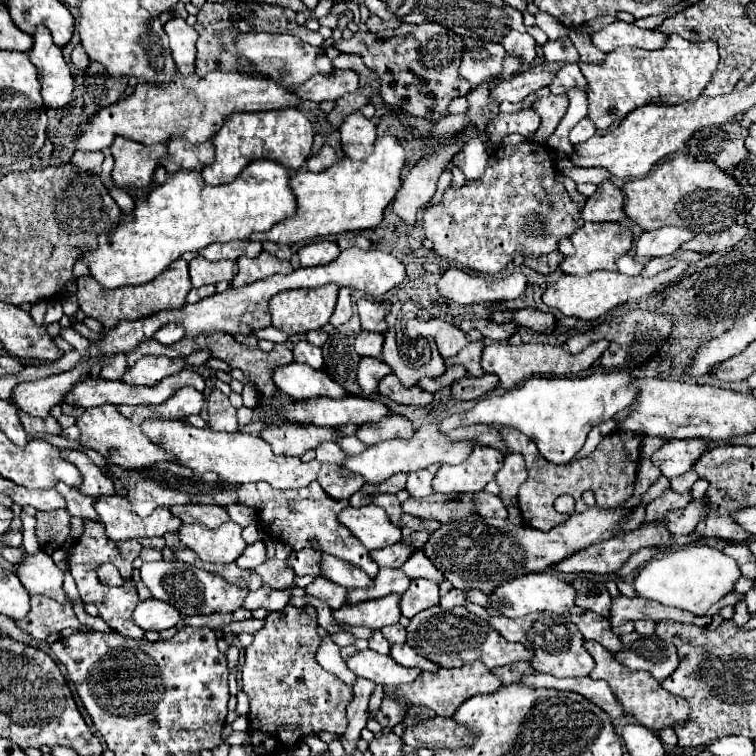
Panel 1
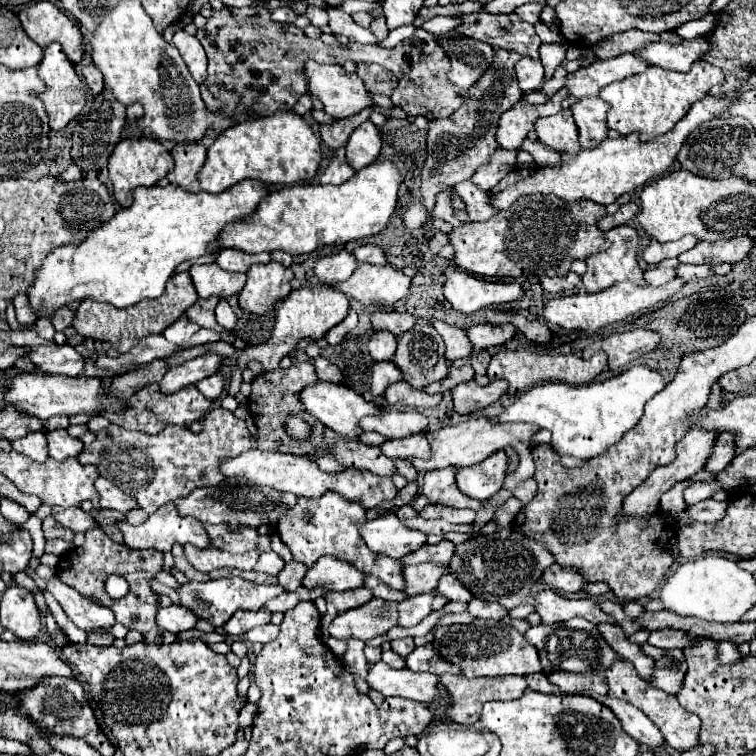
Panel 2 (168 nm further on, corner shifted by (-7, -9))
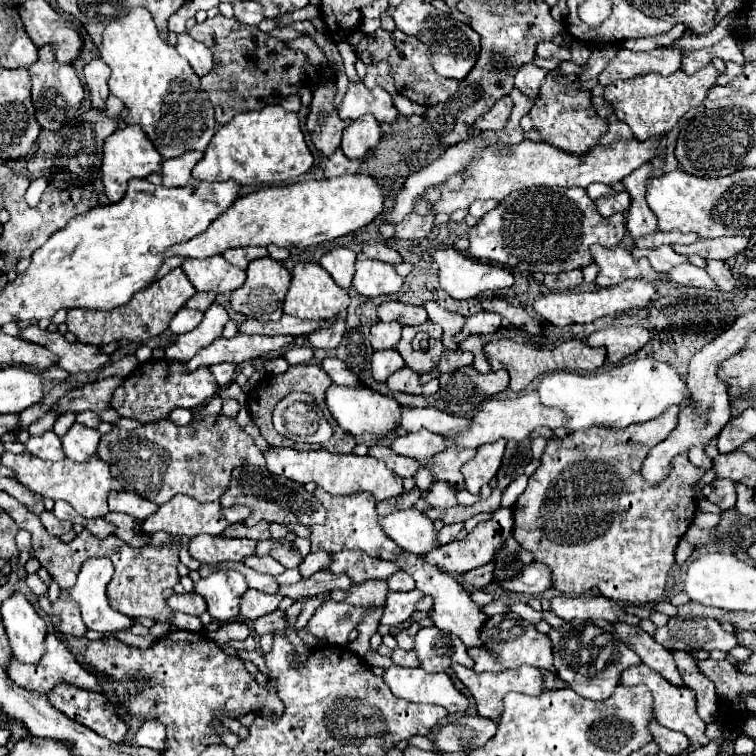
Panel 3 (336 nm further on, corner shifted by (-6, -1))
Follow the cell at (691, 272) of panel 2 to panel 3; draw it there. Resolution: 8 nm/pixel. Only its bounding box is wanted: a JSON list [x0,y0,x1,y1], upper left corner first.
[706,260,740,292]

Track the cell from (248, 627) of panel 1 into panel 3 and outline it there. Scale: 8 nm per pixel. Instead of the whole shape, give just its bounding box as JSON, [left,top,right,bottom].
[254,610,284,636]

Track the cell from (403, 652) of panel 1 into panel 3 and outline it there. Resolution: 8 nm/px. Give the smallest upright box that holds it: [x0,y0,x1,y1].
[414,626,474,672]

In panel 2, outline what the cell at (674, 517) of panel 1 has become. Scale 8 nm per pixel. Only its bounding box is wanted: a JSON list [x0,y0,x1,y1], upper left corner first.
[687,498,727,522]

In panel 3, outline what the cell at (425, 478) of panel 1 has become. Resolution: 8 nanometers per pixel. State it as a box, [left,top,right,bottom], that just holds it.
[432,448,476,490]

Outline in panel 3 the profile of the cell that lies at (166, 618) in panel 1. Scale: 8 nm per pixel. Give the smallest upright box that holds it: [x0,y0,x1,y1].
[168,592,206,616]

